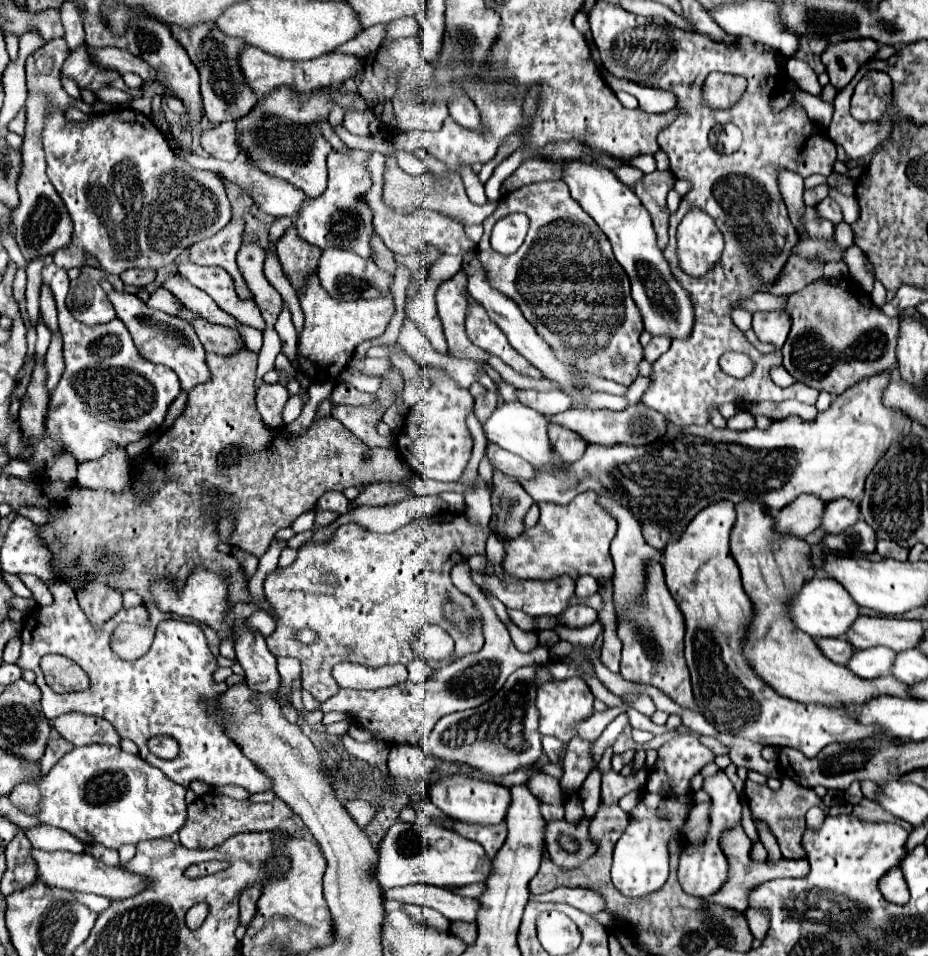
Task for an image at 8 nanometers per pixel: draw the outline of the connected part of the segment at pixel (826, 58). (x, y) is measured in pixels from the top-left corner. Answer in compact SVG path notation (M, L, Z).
M870 38L830 44L828 50L822 54L822 62L826 64L826 72L830 74L830 84L836 86L836 90L848 86L858 68L876 52L878 44Z

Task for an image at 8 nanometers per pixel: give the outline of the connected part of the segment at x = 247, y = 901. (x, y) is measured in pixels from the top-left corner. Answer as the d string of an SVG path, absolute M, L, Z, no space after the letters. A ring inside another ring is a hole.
M252 886L252 888L246 888L242 894L240 894L240 924L242 926L250 926L254 914L256 914L256 902L258 898L262 896L262 888L258 886Z

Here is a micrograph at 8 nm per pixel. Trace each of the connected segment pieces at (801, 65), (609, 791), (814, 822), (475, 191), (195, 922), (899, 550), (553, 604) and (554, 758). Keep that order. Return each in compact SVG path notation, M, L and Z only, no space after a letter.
M790 58L790 60L788 60L788 76L790 76L804 92L810 92L810 94L818 96L820 90L822 90L822 86L820 86L818 80L816 80L816 72L808 66L806 60Z
M608 746L598 762L598 770L602 774L602 804L604 806L612 806L612 804L618 804L618 800L628 794L630 790L636 790L636 788L642 788L644 782L646 782L646 770L642 768L638 776L620 776L618 772L612 770L612 764L610 764L610 758L612 758L612 746Z
M814 806L810 809L810 812L806 814L806 825L811 828L819 828L825 819L824 812L818 806Z
M460 166L458 170L460 170L460 174L462 174L462 180L464 180L468 198L470 198L474 204L486 204L484 184L478 180L478 176L472 172L472 168L470 168L470 166Z
M196 904L196 906L192 906L192 908L188 910L188 914L186 914L186 926L188 926L190 930L200 928L200 924L202 924L204 918L206 918L206 914L208 914L208 906L206 906L206 904Z
M878 540L878 548L876 552L882 556L882 558L894 558L894 560L906 560L908 558L908 550L894 544L894 542L888 542L888 540Z
M568 576L554 580L506 580L504 584L488 584L488 590L506 606L518 608L534 616L560 616L568 608L568 600L574 594L574 580Z
M542 736L542 748L548 756L548 760L552 764L558 764L562 760L562 754L560 754L560 748L562 748L562 742L554 736Z

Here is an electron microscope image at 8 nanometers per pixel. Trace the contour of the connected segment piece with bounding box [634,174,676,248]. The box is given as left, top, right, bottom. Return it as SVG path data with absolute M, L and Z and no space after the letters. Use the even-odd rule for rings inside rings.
M672 174L668 178L644 176L644 180L634 186L636 196L642 200L644 208L652 216L652 224L656 228L660 248L668 246L668 218L670 218L670 212L666 208L666 196L672 190L674 182L676 182L676 178Z

